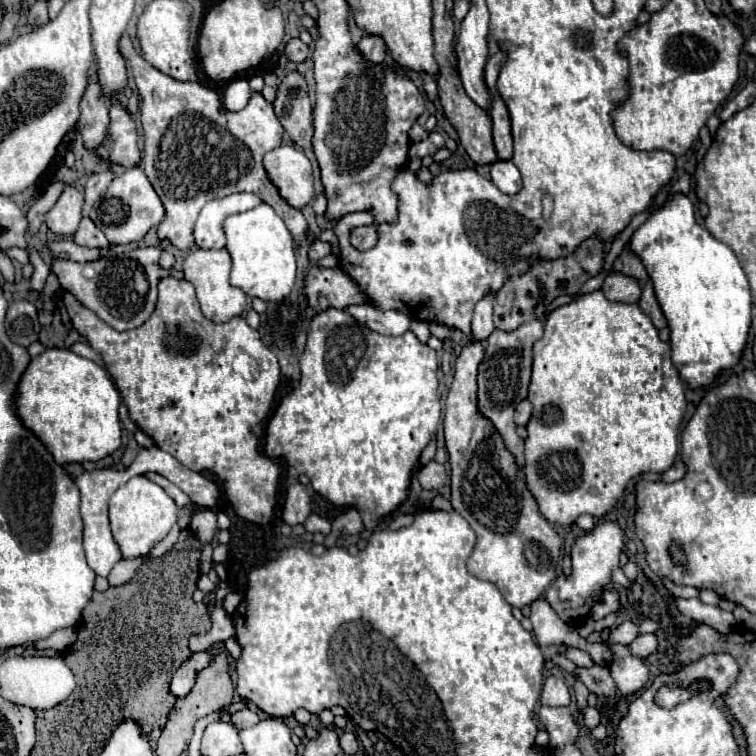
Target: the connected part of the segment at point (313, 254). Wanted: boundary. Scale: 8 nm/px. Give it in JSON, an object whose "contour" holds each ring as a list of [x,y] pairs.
{"contour":[[[315,237],[315,239],[311,241],[311,245],[309,245],[309,265],[313,265],[313,263],[315,263],[317,259],[321,259],[321,257],[327,257],[331,251],[333,251],[331,243],[321,241],[319,237]]]}

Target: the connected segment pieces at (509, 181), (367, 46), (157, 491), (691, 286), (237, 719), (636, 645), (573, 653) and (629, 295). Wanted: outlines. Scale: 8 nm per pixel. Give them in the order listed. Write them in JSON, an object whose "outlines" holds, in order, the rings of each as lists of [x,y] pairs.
{"outlines":[[[[497,161],[491,165],[491,179],[507,195],[515,195],[523,185],[519,169],[507,161]]],[[[363,35],[363,39],[357,45],[359,53],[363,55],[363,59],[367,63],[373,65],[381,65],[385,59],[385,43],[381,37],[373,37],[373,35]]],[[[143,475],[129,479],[123,487],[119,487],[109,499],[109,521],[115,543],[119,545],[123,559],[137,559],[149,555],[149,551],[161,543],[177,521],[177,505],[175,501],[153,481]]],[[[675,195],[663,209],[655,211],[629,239],[629,249],[645,265],[657,301],[671,331],[671,361],[679,371],[679,377],[691,387],[701,389],[711,385],[719,375],[733,371],[747,347],[747,335],[751,329],[751,291],[743,267],[735,253],[709,231],[705,231],[693,213],[693,203],[685,195]]],[[[245,707],[245,709],[241,709],[241,711],[237,711],[237,713],[231,715],[231,723],[233,723],[237,729],[253,727],[255,723],[259,723],[259,715],[257,715],[253,709]]],[[[655,633],[639,635],[639,637],[629,645],[631,653],[635,653],[637,657],[649,657],[649,655],[653,655],[653,653],[657,651],[657,647],[659,647],[659,639],[657,639]]],[[[567,647],[567,649],[565,649],[565,657],[571,659],[571,661],[573,661],[575,665],[579,665],[579,667],[591,667],[591,665],[593,665],[589,653],[585,653],[585,651],[581,651],[581,649],[575,649],[575,647]]],[[[609,273],[603,281],[601,291],[609,301],[615,301],[615,303],[635,303],[635,297],[639,301],[639,295],[641,295],[641,287],[637,285],[637,281],[621,273]]]]}

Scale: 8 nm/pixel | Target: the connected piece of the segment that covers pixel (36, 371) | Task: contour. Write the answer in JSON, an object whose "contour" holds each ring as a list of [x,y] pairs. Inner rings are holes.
{"contour":[[[45,349],[41,355],[31,359],[21,381],[17,385],[15,411],[21,423],[45,445],[53,455],[57,465],[81,463],[81,461],[99,461],[105,455],[121,447],[121,425],[119,425],[119,391],[113,381],[107,377],[107,371],[97,363],[75,355],[67,349]]]}

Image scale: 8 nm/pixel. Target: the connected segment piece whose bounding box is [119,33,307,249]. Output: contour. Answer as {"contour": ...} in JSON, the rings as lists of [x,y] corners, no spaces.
{"contour":[[[129,33],[121,35],[119,51],[131,63],[131,71],[135,71],[135,83],[137,83],[139,97],[141,97],[141,123],[143,123],[143,131],[145,131],[143,169],[167,211],[165,219],[157,227],[159,239],[169,239],[177,249],[189,249],[195,245],[193,225],[197,221],[197,215],[203,209],[203,205],[209,199],[213,199],[213,193],[215,193],[215,197],[225,197],[229,193],[255,193],[261,197],[261,201],[271,205],[277,211],[277,215],[283,217],[293,239],[299,243],[307,233],[307,221],[299,209],[287,205],[279,197],[275,185],[269,181],[269,177],[263,169],[263,163],[261,163],[261,159],[267,151],[281,145],[281,137],[285,133],[285,129],[281,127],[279,119],[273,113],[273,105],[267,103],[261,93],[257,93],[257,95],[251,95],[245,109],[241,109],[237,113],[229,113],[229,111],[225,111],[219,95],[213,89],[203,87],[201,83],[175,81],[175,79],[167,77],[165,73],[157,71],[153,65],[149,65],[143,59],[143,55],[135,51]]]}

